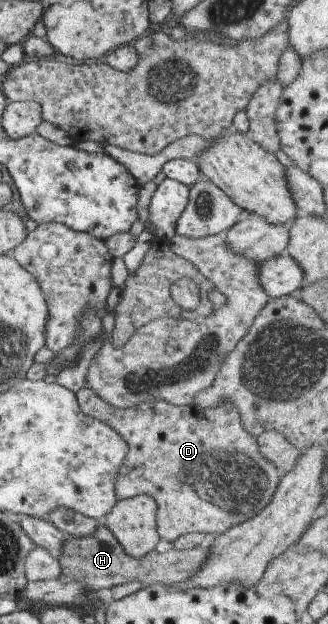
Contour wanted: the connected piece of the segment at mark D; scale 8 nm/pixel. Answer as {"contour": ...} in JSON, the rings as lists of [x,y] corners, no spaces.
{"contour":[[[89,388],[80,389],[75,400],[82,414],[108,425],[126,443],[126,454],[114,477],[117,500],[148,495],[156,503],[156,532],[159,539],[172,542],[185,534],[204,534],[207,539],[221,535],[235,524],[254,516],[270,502],[279,477],[273,464],[261,457],[256,437],[243,431],[233,402],[221,397],[216,406],[176,406],[165,400],[147,400],[128,408],[114,408]]]}

